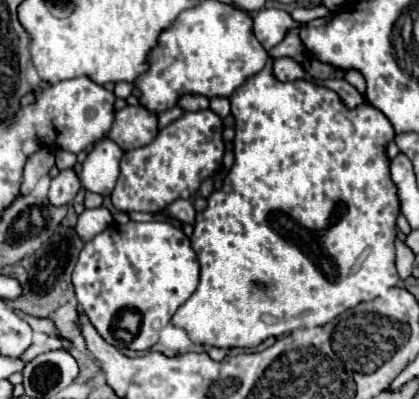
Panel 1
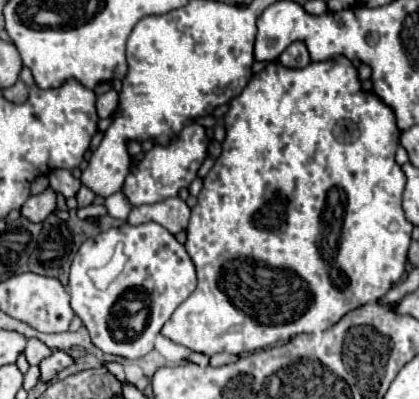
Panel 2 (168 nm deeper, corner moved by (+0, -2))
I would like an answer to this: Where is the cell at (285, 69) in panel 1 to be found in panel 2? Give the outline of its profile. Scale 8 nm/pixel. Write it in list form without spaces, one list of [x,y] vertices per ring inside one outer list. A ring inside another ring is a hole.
[[[300,41],[292,43],[292,45],[280,55],[280,63],[282,63],[284,67],[288,67],[288,69],[302,69],[302,67],[306,67],[306,65],[310,63],[308,59],[310,59],[310,57],[308,57],[308,51],[306,51],[304,43],[300,43]]]

